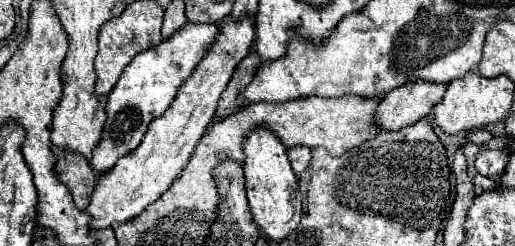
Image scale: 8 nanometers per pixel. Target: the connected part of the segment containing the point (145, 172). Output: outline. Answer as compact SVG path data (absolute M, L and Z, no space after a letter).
M229 16L223 20L221 34L217 36L213 48L201 60L193 76L183 82L169 110L149 124L143 142L137 146L137 150L133 150L133 154L119 158L117 166L113 166L109 174L101 174L101 178L97 178L95 192L91 194L91 202L86 209L90 216L91 228L99 230L115 222L127 222L135 218L151 202L161 198L161 194L167 192L169 186L173 186L181 170L189 164L189 158L193 156L193 150L201 140L203 132L211 124L219 96L231 80L231 74L237 64L247 56L253 36L255 28L251 18L241 18L241 22L233 22L233 18Z

